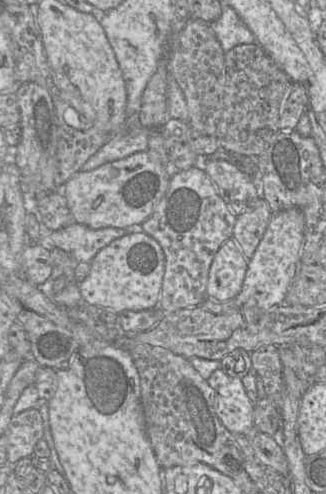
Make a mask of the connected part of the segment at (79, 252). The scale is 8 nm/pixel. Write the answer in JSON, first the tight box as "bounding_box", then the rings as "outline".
{"bounding_box":[37,223,142,262],"outline":[[[72,223],[60,230],[51,231],[51,235],[41,238],[37,244],[48,250],[59,248],[67,252],[75,262],[91,262],[94,256],[111,241],[142,231],[140,225],[132,225],[125,229],[106,227],[91,229],[79,223]]]}

